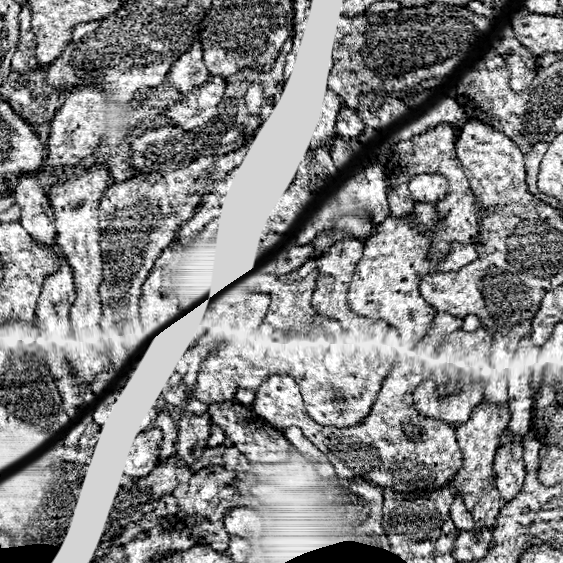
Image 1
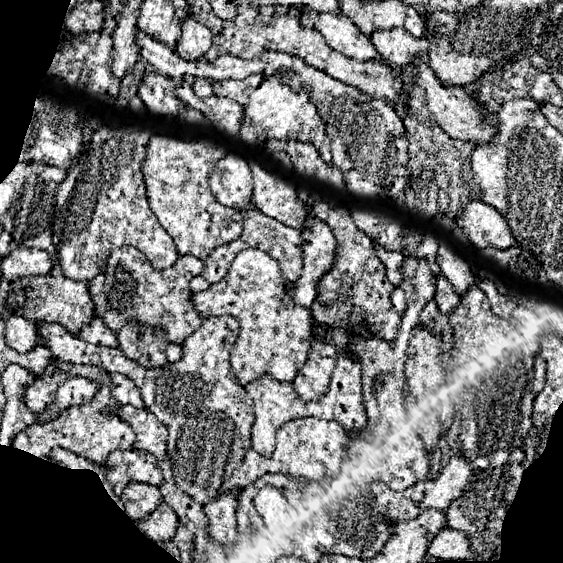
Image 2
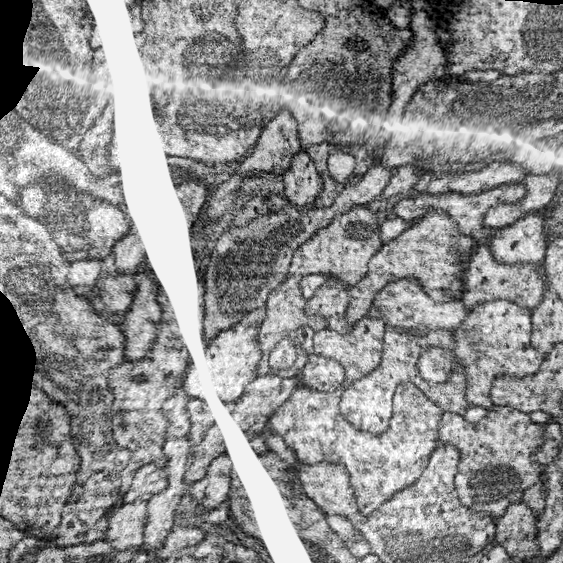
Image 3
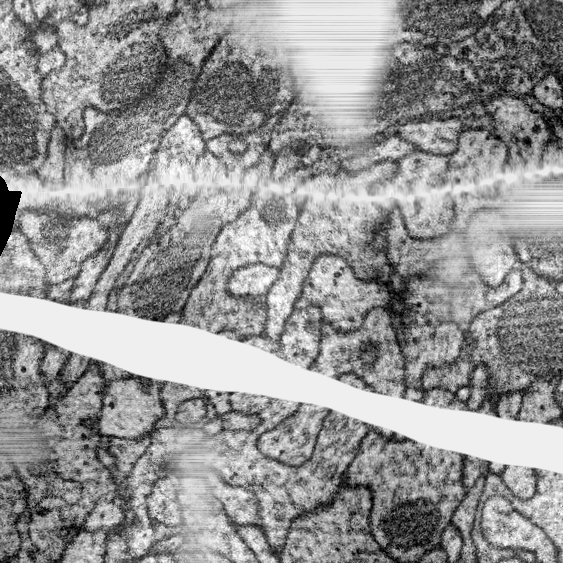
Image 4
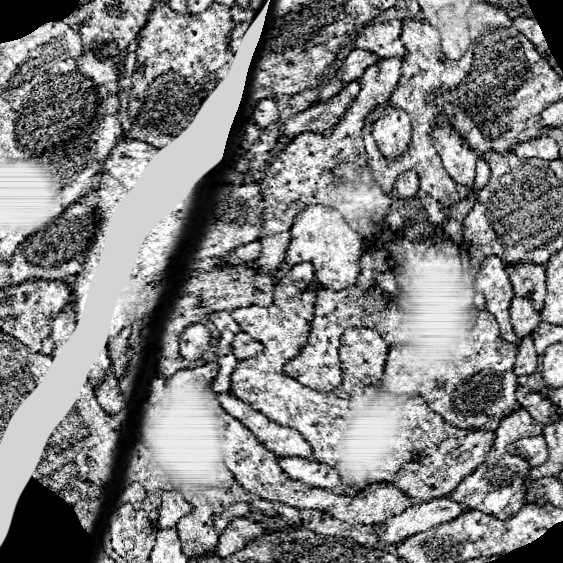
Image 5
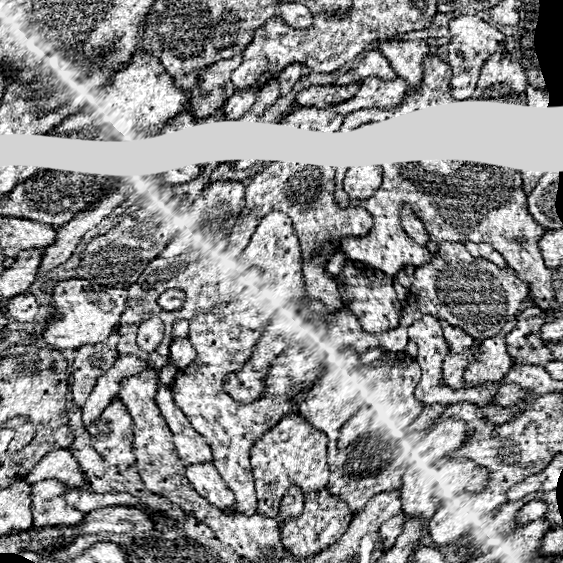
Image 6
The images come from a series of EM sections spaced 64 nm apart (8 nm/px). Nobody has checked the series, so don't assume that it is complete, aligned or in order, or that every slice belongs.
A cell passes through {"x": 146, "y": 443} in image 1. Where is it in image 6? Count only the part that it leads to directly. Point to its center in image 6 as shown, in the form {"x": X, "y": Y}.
{"x": 7, "y": 512}

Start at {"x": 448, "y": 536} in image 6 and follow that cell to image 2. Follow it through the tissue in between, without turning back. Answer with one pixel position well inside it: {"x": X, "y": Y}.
{"x": 18, "y": 332}

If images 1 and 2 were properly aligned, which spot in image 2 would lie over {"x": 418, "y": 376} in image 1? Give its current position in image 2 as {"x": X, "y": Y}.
{"x": 150, "y": 267}

